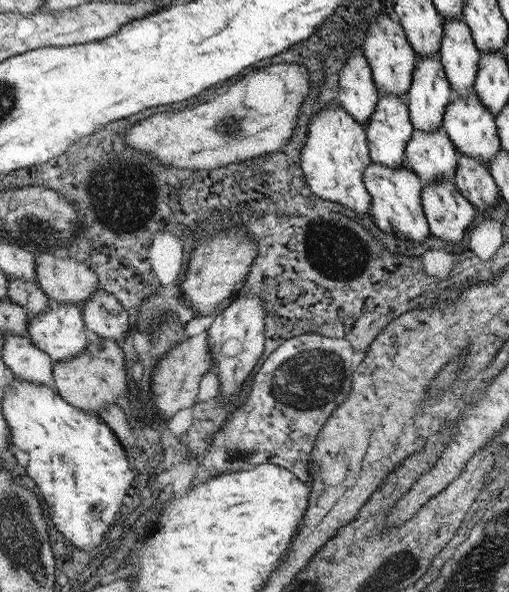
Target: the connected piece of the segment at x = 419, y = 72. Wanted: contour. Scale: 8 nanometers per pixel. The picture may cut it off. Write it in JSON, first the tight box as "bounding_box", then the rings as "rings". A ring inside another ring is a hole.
{"bounding_box":[406,55,456,131],"rings":[[[432,55],[414,63],[414,79],[410,79],[410,91],[406,95],[406,107],[410,109],[410,121],[414,129],[436,131],[442,127],[446,107],[456,99],[446,81],[440,55]]]}

